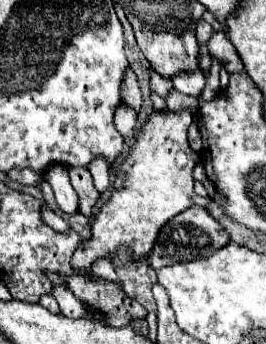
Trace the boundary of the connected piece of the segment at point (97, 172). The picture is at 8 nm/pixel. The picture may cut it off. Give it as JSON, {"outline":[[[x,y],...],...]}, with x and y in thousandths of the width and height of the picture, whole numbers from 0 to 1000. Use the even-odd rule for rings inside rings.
{"outline":[[[353,465],[338,477],[338,506],[350,515],[357,544],[372,561],[387,564],[414,535],[406,474],[391,465]]]}

